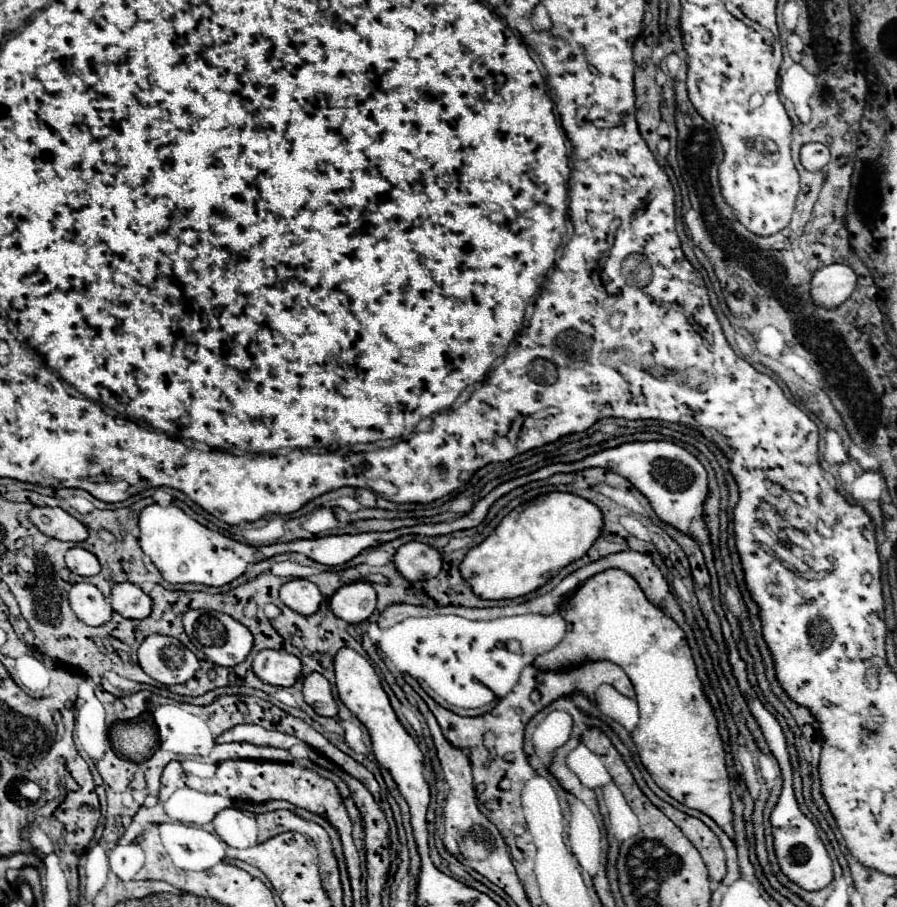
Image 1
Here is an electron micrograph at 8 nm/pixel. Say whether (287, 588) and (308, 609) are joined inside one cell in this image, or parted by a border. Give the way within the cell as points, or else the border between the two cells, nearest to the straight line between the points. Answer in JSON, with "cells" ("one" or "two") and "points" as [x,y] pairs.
{"cells":"one","points":[[301,595]]}

